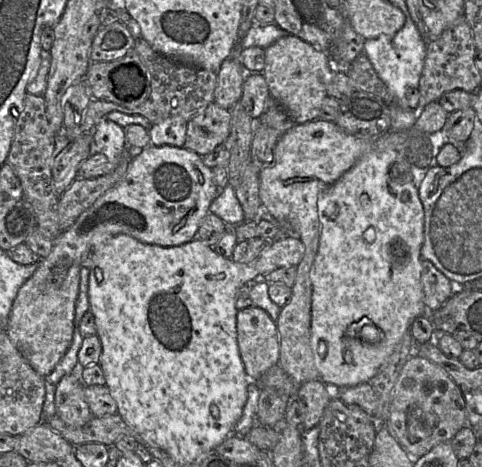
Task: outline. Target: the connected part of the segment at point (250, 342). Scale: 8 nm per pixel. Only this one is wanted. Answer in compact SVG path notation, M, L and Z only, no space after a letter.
M249 306L237 312L236 327L245 372L250 380L258 382L279 361L280 342L276 322L265 310Z

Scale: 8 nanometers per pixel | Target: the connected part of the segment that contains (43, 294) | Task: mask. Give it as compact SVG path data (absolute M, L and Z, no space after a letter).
M150 144L142 150L127 148L127 155L131 158L131 161L123 179L120 180L119 183L117 183L114 187L101 195L88 209L82 212L80 216L76 219L76 221L68 229L63 230L56 238L50 239L52 241L51 252L47 257L39 259L37 269L31 275L31 277L29 277L20 287L17 296L13 302L6 329L7 335L9 336L15 347L19 350L19 352L30 363L33 369L43 377L46 377L52 372L57 363L67 352L73 339L75 306L79 292L81 258L83 254L90 250L92 246L98 245L99 243L102 243L105 240L109 239L111 236L118 234L126 234L142 243L158 245L162 247L180 246L188 243L194 238L196 238L197 231L201 222L210 212L210 204L220 191L214 183L211 169L203 164L201 156L199 156L193 151L186 149L185 147L174 147L169 145L157 147Z

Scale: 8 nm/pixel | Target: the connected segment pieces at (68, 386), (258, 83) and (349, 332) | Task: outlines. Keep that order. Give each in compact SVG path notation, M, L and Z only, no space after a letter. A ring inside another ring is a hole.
M77 372L65 375L56 385L55 408L66 424L74 427L85 425L94 417L84 395L84 384Z
M262 72L247 73L239 101L253 120L260 118L269 97L268 85Z
M392 149L370 151L318 198L320 241L310 272L310 346L319 379L332 389L370 382L413 321L429 314L421 283L424 210L411 167L400 161ZM320 342L326 344L324 357L319 354Z

